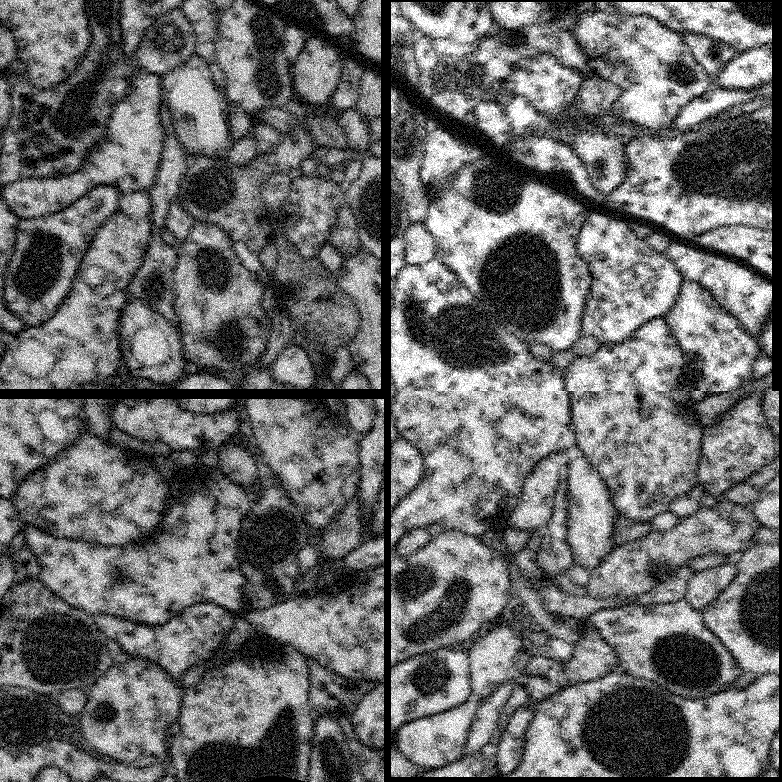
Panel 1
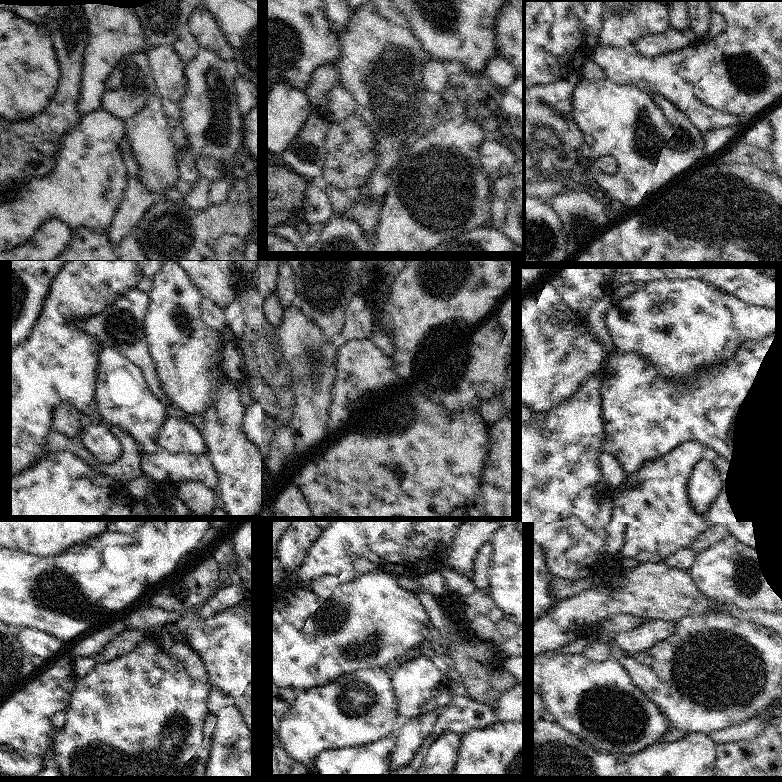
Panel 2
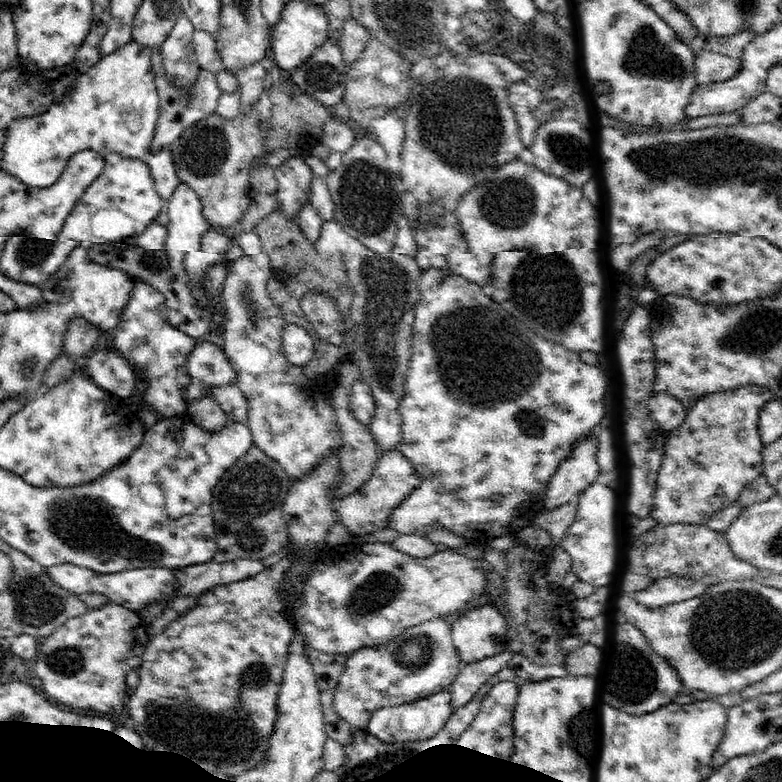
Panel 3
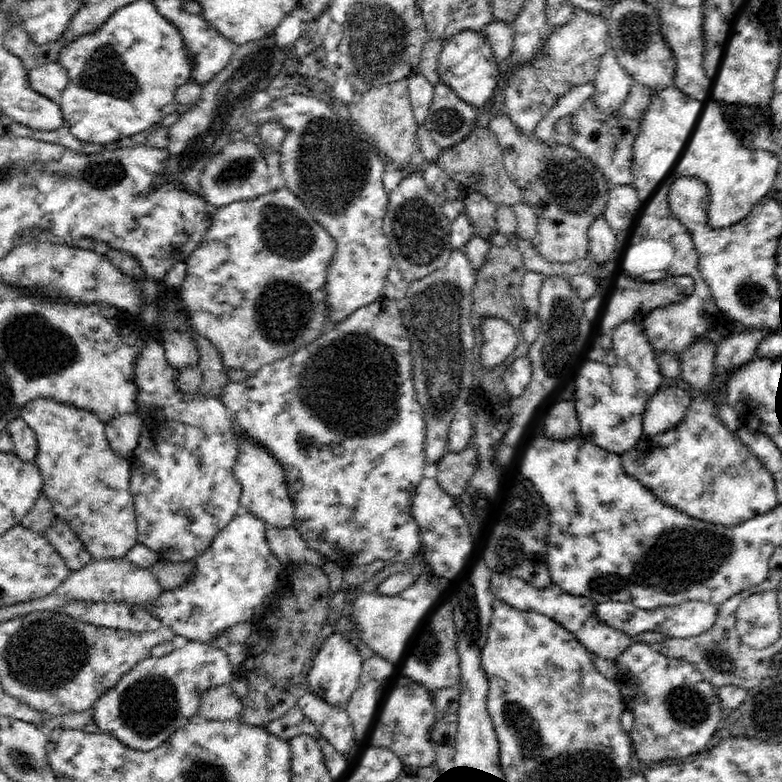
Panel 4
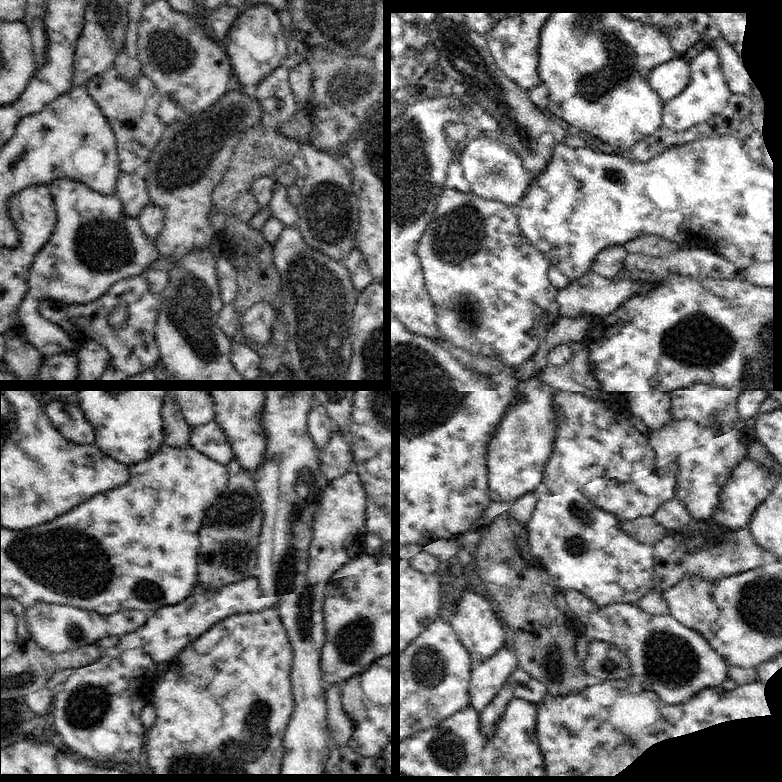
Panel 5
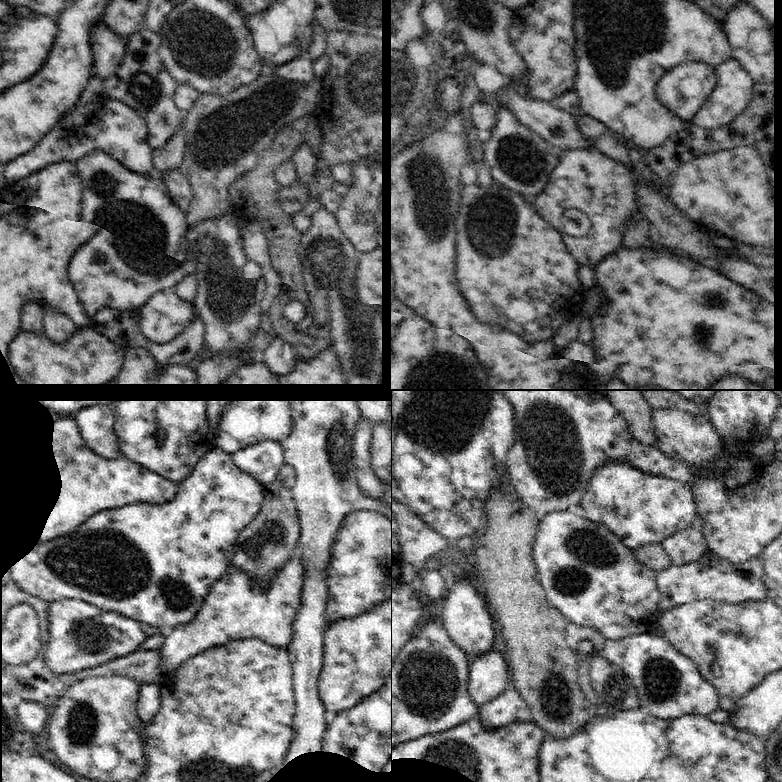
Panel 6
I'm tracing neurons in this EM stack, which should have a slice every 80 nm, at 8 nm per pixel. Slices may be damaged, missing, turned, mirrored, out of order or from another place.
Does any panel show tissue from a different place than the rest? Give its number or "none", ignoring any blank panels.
none

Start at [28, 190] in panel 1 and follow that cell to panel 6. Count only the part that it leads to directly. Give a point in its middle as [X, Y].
[109, 125]

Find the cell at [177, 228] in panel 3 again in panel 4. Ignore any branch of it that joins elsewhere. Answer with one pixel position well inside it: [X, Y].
[602, 240]

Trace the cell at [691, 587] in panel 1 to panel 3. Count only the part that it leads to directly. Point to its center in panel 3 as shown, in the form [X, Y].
[663, 592]

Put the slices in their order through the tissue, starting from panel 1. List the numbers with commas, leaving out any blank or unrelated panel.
1, 2, 3, 4, 5, 6

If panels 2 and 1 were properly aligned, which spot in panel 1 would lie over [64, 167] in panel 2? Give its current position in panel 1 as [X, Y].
[105, 127]

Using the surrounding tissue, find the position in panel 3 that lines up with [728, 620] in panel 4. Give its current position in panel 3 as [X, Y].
[29, 576]

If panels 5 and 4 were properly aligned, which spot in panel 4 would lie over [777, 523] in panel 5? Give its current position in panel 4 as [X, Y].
[35, 571]

